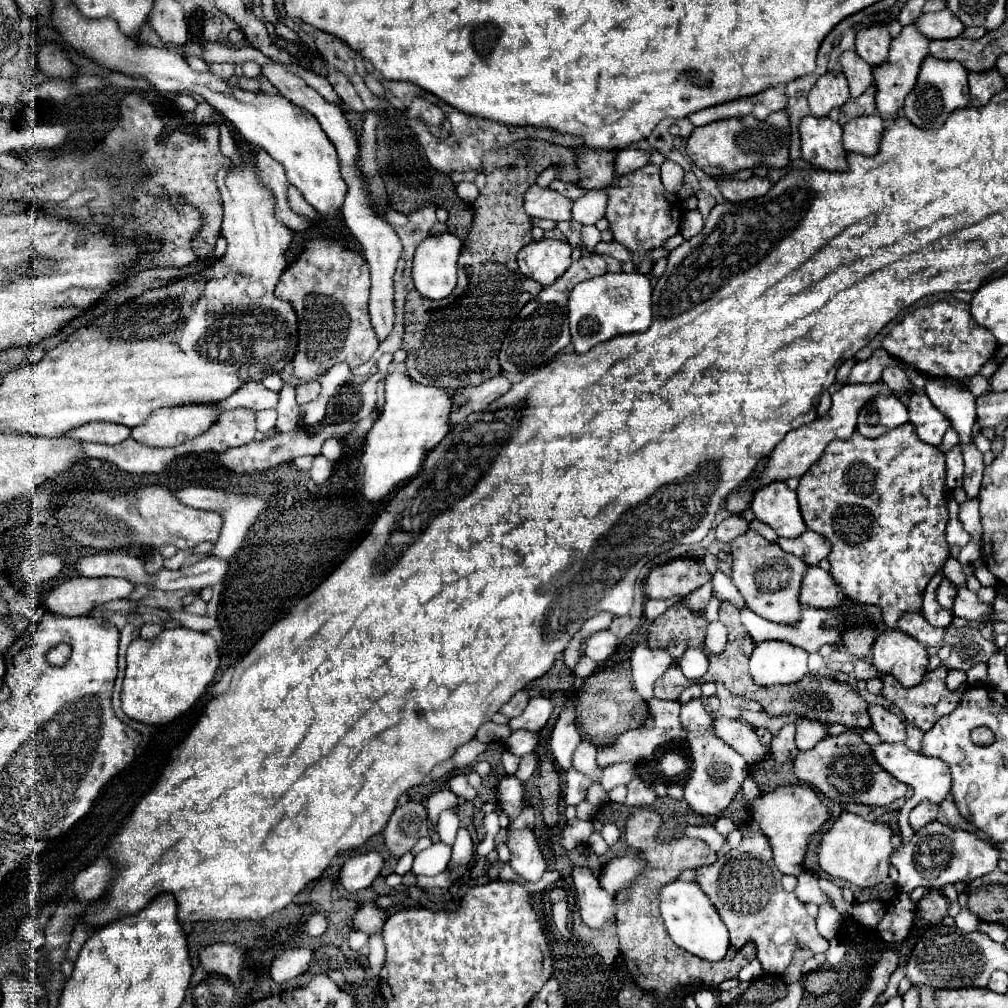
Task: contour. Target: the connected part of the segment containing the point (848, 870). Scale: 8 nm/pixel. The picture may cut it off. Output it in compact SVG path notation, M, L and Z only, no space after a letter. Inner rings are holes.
M843 810L833 826L823 834L819 846L817 846L817 860L823 872L827 872L831 878L841 878L849 884L871 888L879 882L883 882L889 874L889 858L893 854L891 844L891 828L881 822L867 822L865 818L851 814Z

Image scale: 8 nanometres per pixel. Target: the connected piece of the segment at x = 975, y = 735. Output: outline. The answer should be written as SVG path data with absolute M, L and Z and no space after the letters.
M987 726L973 728L973 732L971 732L971 742L977 744L977 746L987 746L987 744L991 744L993 740L995 740L995 736L993 736L991 728L987 728Z

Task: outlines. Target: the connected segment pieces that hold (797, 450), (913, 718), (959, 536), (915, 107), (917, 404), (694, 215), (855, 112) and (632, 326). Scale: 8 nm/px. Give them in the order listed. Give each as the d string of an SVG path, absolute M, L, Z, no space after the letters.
M873 382L873 384L845 384L841 386L835 394L833 394L833 404L831 404L831 410L815 420L813 424L807 424L807 426L801 426L793 432L789 432L785 436L785 440L781 440L781 444L777 444L777 448L773 450L773 456L769 456L769 464L767 468L761 472L761 478L759 478L759 484L769 484L773 480L787 480L791 476L803 476L823 454L825 446L833 440L849 440L851 434L855 432L857 428L857 416L861 412L861 408L873 400L875 396L879 394L895 394L885 382Z
M939 666L939 668L931 670L931 672L927 672L927 674L923 676L923 680L921 680L917 686L913 686L913 688L901 686L893 676L883 676L883 678L881 678L881 680L883 680L883 696L903 712L903 718L905 718L911 726L919 728L921 732L927 732L929 728L933 728L933 724L937 724L937 720L939 720L941 716L951 714L951 712L959 706L961 696L963 696L963 692L965 692L967 686L969 686L969 684L961 684L957 690L949 690L947 684L945 684L947 674L949 674L949 668L947 668L947 666Z
M949 500L947 504L949 508L949 522L947 522L947 542L949 542L949 550L951 550L951 556L957 558L957 552L971 540L971 536L967 534L967 530L963 528L963 524L959 522L959 504L955 500Z
M927 56L921 64L919 78L915 88L905 98L905 116L919 128L939 128L955 108L969 106L969 88L967 88L967 70L953 60L939 60Z
M924 392L909 398L909 422L915 426L923 442L938 446L946 432L946 418L937 410Z
M689 210L689 212L685 212L683 214L683 222L685 222L682 228L679 228L679 232L681 232L681 236L685 238L685 240L689 240L689 238L693 238L695 234L699 234L701 230L703 230L703 216L699 214L699 210Z
M869 86L859 98L851 98L841 106L841 114L839 114L839 122L845 124L849 118L855 116L865 116L865 114L875 114L875 106L873 106L873 94L875 88Z
M603 274L577 284L569 298L569 326L575 352L583 354L593 346L619 334L645 332L651 326L651 280L645 274Z

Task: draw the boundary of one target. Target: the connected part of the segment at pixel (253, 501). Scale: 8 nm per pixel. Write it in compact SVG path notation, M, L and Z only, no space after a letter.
M189 486L177 492L177 498L193 508L203 508L203 510L213 510L213 512L221 512L223 518L223 530L219 540L215 542L215 548L211 550L211 554L221 556L221 558L231 558L239 546L243 544L247 532L251 530L251 526L255 524L255 520L267 510L269 502L259 498L259 496L241 496L241 494L231 494L231 492L223 492L223 490L215 490L215 488L201 488L201 486Z

